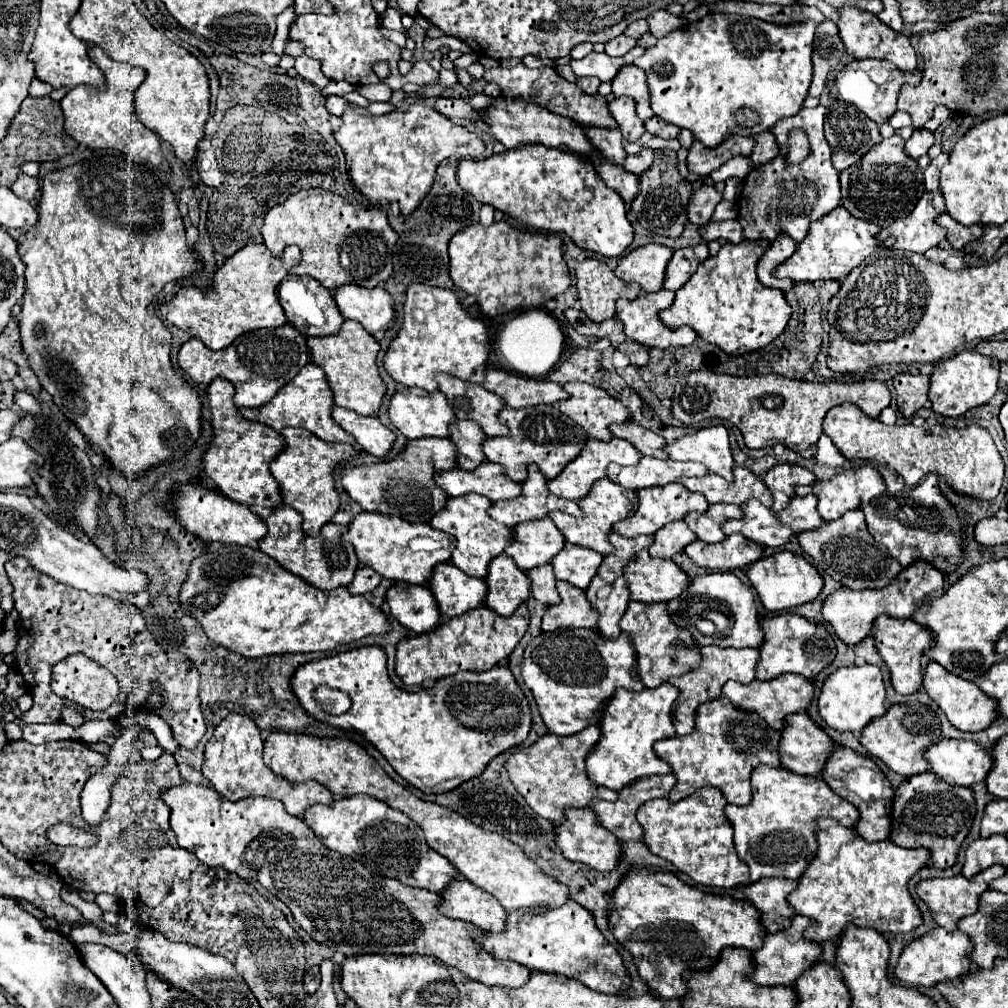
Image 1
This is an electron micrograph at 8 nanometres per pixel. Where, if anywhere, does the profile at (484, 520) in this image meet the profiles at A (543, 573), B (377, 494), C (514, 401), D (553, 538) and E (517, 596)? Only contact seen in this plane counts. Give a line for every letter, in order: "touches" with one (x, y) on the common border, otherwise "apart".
A: apart
B: touches (438, 510)
C: apart
D: touches (512, 542)
E: touches (490, 562)

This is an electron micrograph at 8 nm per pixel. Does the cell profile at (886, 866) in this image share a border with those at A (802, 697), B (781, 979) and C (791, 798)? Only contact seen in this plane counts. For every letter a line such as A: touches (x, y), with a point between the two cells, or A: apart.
A: apart
B: touches (809, 926)
C: touches (817, 839)

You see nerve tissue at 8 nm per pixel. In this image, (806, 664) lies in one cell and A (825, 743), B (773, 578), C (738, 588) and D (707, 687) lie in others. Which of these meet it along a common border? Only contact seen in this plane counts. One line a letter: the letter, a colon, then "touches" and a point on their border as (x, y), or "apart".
A: apart
B: touches (780, 611)
C: touches (762, 631)
D: touches (757, 663)

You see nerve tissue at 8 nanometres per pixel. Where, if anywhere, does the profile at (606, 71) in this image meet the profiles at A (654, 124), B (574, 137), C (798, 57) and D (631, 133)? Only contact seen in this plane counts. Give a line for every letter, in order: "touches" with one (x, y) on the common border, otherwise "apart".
A: apart
B: apart
C: touches (639, 56)
D: apart

